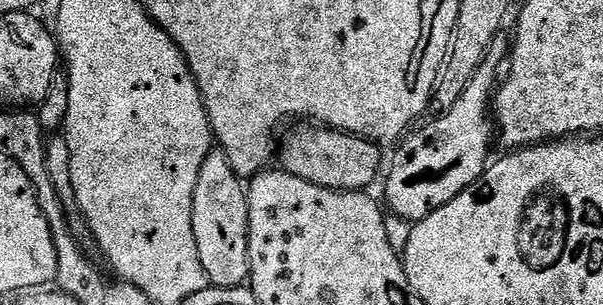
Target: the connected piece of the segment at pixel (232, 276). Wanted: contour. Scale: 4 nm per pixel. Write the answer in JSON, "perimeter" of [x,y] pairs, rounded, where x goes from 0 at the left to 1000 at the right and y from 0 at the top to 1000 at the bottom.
{"perimeter":[[[362,482],[352,485],[327,570],[327,626],[320,626],[320,770],[327,784],[333,875],[340,875],[340,902],[352,938],[393,944],[411,918],[416,879],[410,626]]]}

